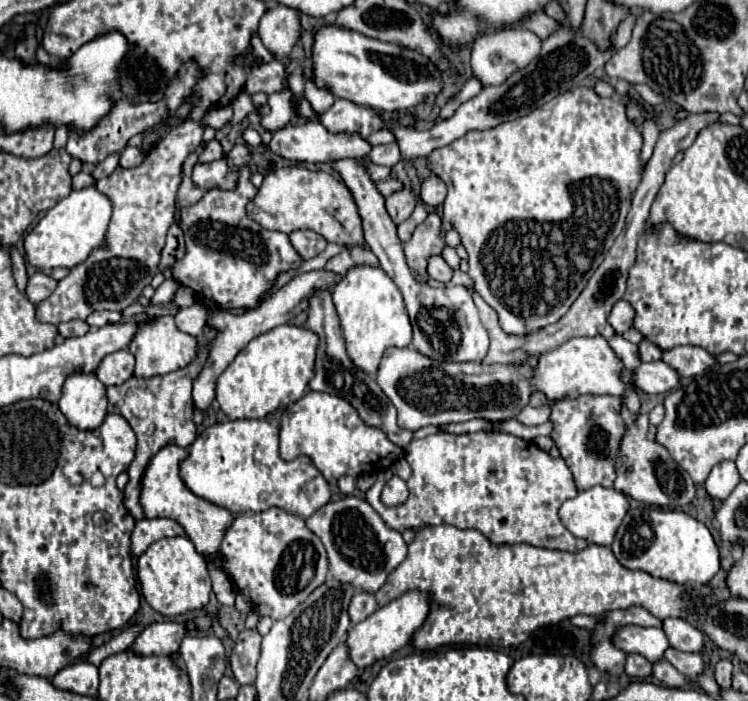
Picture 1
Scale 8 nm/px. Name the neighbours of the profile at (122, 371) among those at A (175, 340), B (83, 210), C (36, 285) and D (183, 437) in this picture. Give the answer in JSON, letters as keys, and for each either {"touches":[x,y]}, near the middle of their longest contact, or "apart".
{"A":{"touches":[134,360]},"B":"apart","C":"apart","D":{"touches":[121,383]}}

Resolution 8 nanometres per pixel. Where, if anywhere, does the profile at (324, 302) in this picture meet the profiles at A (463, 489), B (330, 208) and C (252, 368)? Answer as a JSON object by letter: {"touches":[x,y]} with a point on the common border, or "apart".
{"A":{"touches":[408,444]},"B":"apart","C":{"touches":[315,352]}}

